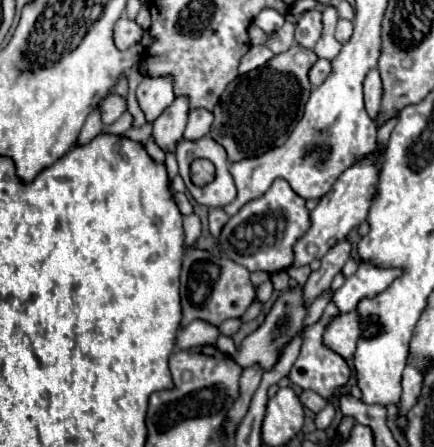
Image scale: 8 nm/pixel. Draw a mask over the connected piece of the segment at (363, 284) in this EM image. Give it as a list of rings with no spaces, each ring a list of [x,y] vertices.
[[[360,263],[358,271],[352,277],[348,277],[344,287],[340,287],[332,295],[332,303],[340,309],[340,313],[354,311],[356,303],[362,297],[372,297],[372,295],[384,291],[384,287],[388,287],[392,283],[392,279],[396,279],[398,275],[400,275],[400,271],[396,271],[396,269],[378,269],[368,263]]]

